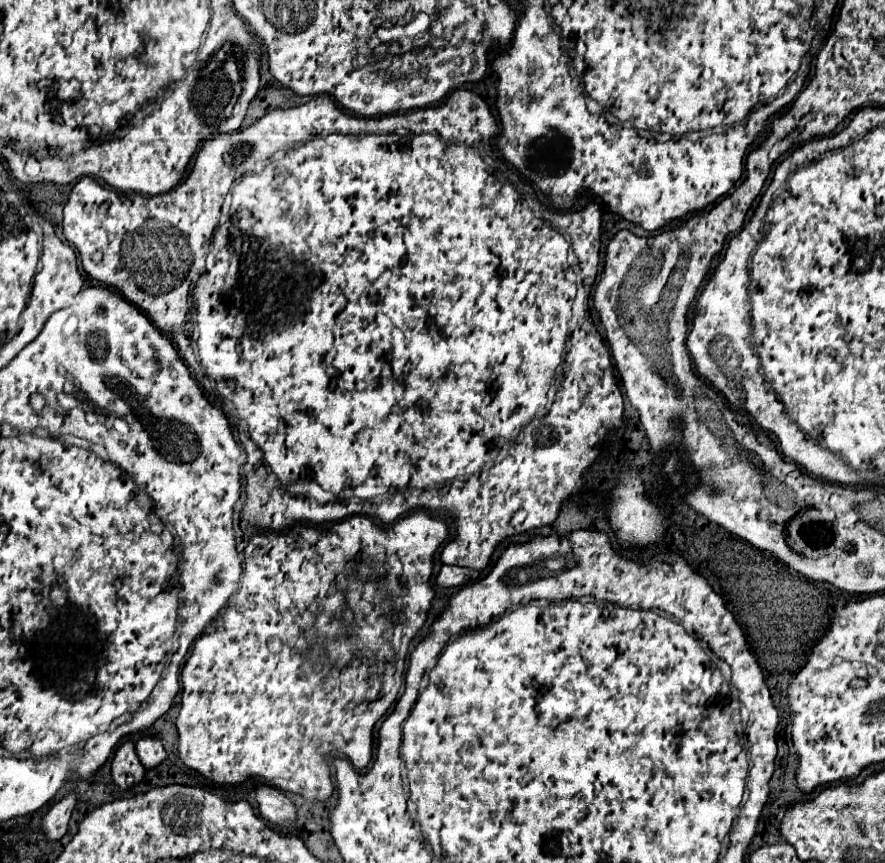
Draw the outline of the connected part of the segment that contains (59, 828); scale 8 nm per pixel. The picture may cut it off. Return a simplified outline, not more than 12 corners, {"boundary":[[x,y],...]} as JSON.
{"boundary":[[68,794],[42,820],[42,832],[58,842],[68,832],[76,796]]}

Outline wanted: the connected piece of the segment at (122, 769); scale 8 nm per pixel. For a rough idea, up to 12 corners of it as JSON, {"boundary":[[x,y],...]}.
{"boundary":[[124,742],[112,760],[112,780],[128,790],[144,778],[134,744]]}

